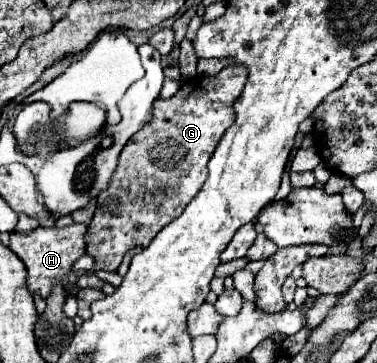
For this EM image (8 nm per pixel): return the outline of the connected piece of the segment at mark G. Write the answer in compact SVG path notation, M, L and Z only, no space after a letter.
M242 64L228 66L220 70L220 74L216 76L192 78L190 82L184 82L182 88L172 98L168 100L158 98L154 102L152 120L140 132L136 132L124 146L118 168L112 176L112 184L108 190L104 190L98 196L96 204L98 208L86 232L86 252L98 260L98 272L100 270L116 272L128 250L136 246L146 248L154 240L154 236L172 220L176 220L182 214L182 210L188 206L188 202L198 194L208 176L206 164L210 156L214 154L222 134L234 124L236 114L232 104L240 96L246 78L248 70Z

